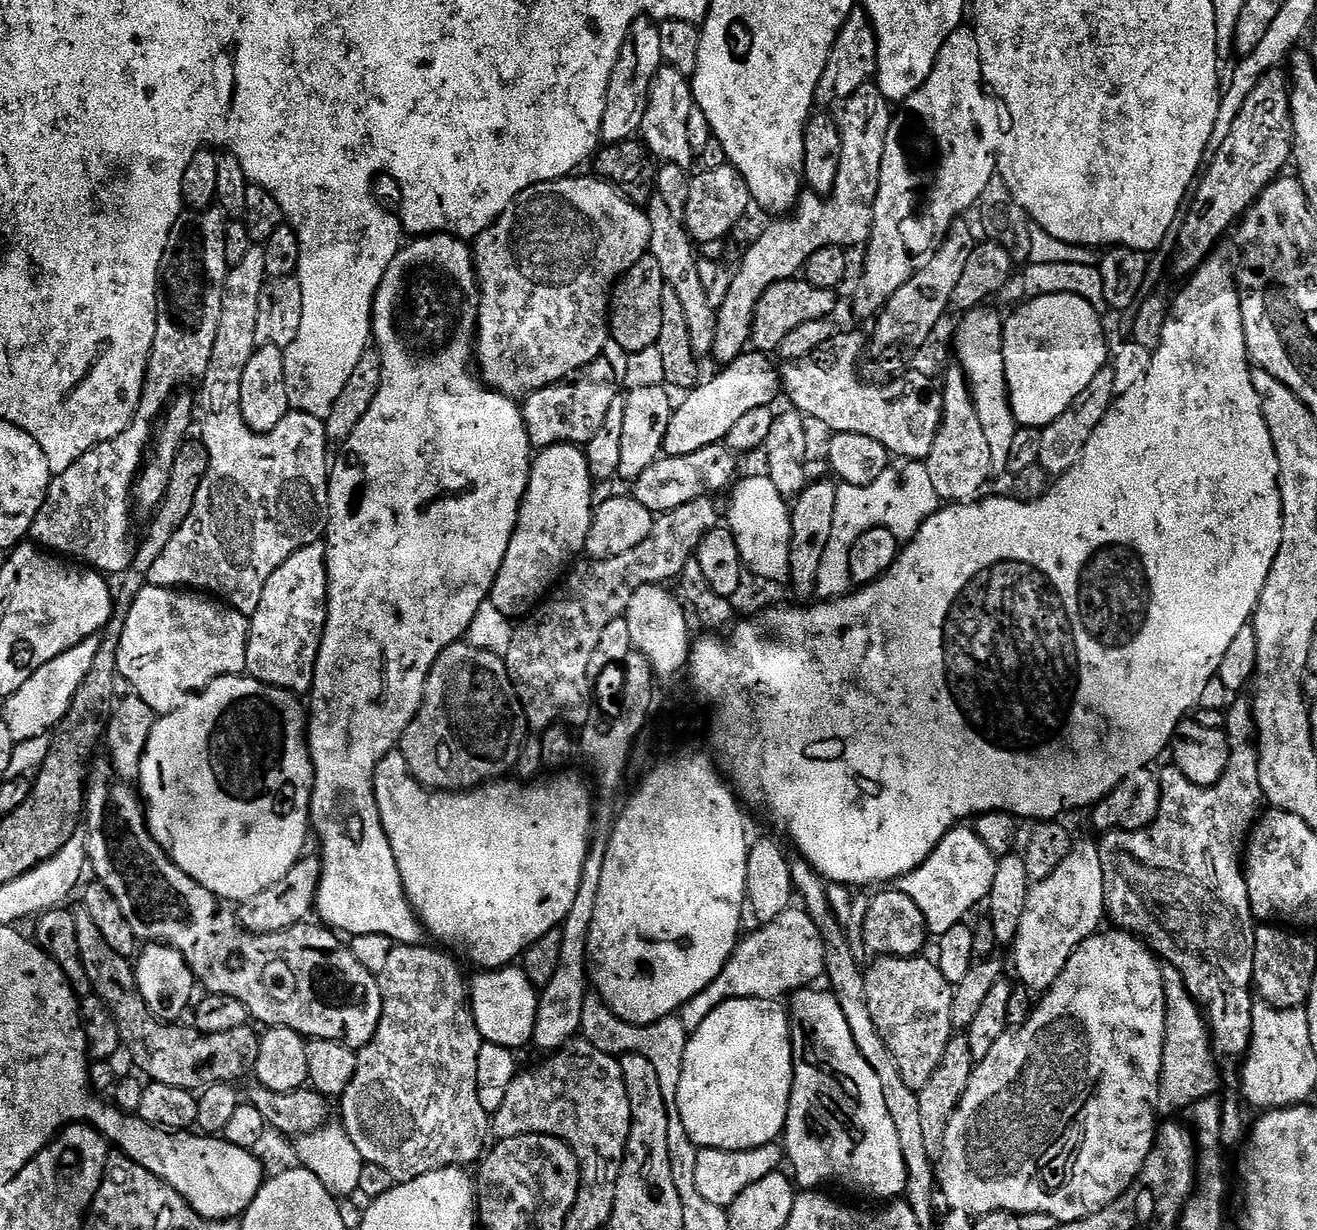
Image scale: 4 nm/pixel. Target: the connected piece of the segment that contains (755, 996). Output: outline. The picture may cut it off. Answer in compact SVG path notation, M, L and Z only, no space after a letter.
M793 906L785 910L774 922L759 925L752 932L737 943L732 957L722 966L722 974L702 990L690 1002L686 1002L678 1015L680 1021L689 1030L694 1030L722 1006L727 1000L775 1000L780 996L798 992L802 988L815 985L816 979L824 976L824 944L820 941L820 932L812 917L803 907Z

